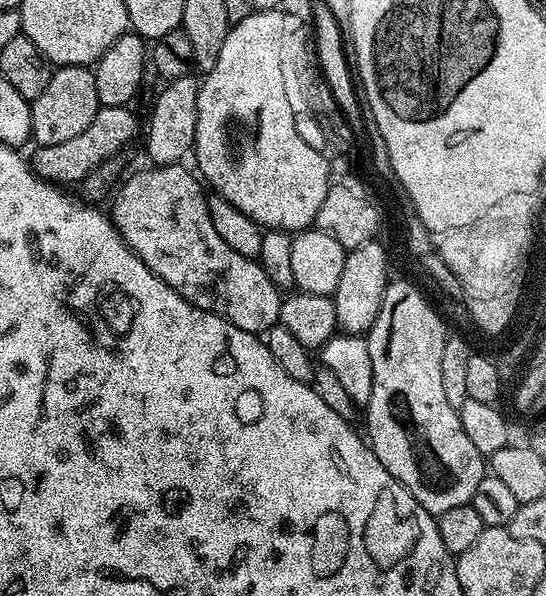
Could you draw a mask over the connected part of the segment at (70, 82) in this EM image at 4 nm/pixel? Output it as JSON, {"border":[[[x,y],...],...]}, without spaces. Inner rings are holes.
{"border":[[[56,66],[49,77],[49,85],[39,97],[30,100],[30,105],[31,139],[38,146],[58,145],[79,136],[83,130],[89,129],[100,108],[94,70],[90,66]]]}

